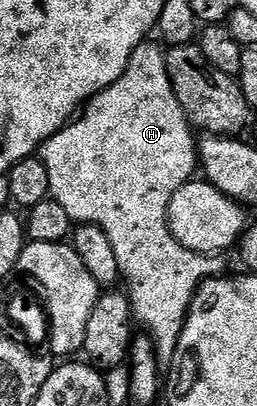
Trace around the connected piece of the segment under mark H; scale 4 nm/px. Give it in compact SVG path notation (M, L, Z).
M143 41L134 55L130 55L130 63L120 78L92 98L79 116L46 142L48 157L44 166L50 179L48 192L51 200L59 203L74 223L80 224L81 221L87 227L106 231L118 259L123 288L128 302L132 304L133 318L144 324L143 332L153 343L156 360L161 366L168 367L174 359L194 295L203 281L225 272L225 258L195 253L182 247L168 226L168 204L174 191L193 180L195 173L192 172L197 172L198 143L194 137L192 139L194 130L178 103L178 95L174 95L174 87L166 71L165 50L160 50L154 41Z

